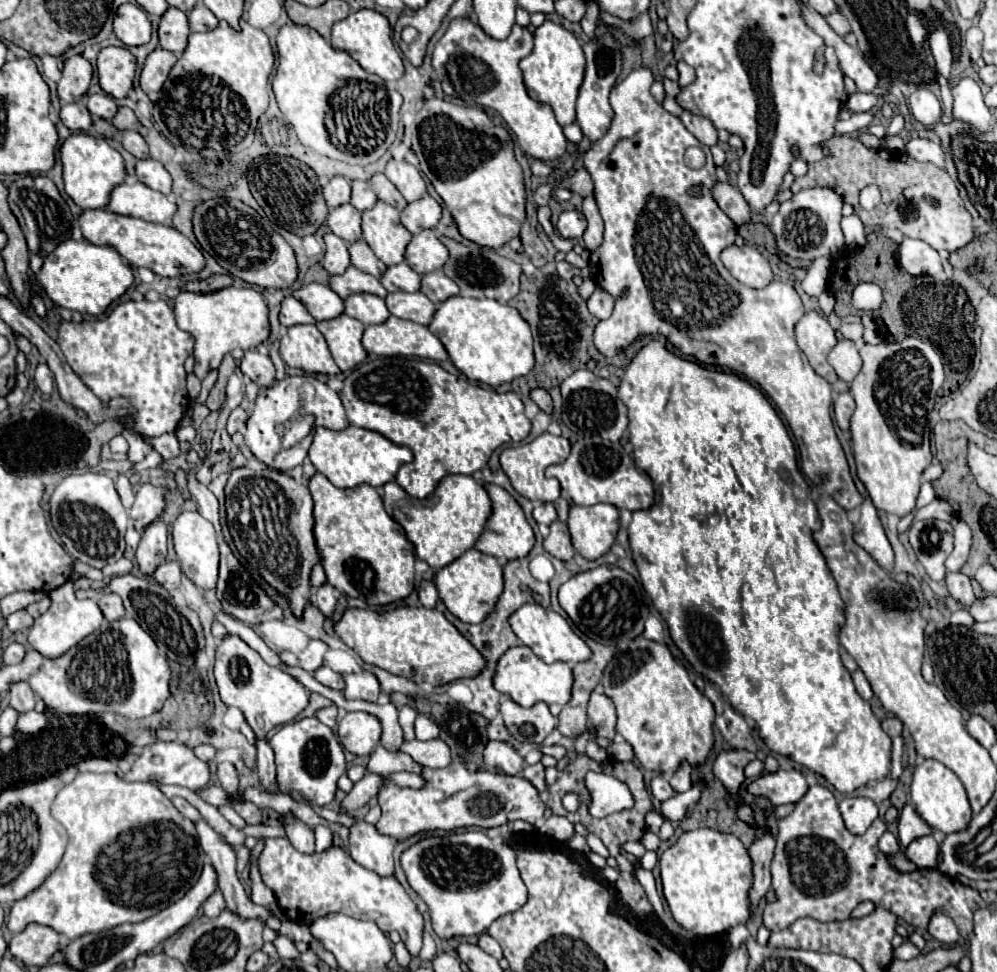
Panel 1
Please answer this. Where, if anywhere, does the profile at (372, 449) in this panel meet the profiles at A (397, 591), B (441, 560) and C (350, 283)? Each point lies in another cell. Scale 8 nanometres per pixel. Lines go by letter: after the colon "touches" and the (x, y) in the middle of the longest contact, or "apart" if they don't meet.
A: touches (346, 487)
B: touches (387, 483)
C: apart

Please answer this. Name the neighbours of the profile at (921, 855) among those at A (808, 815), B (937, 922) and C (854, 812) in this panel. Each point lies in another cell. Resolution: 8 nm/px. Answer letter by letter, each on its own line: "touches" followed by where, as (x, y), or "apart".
A: touches (926, 868)
B: apart
C: apart

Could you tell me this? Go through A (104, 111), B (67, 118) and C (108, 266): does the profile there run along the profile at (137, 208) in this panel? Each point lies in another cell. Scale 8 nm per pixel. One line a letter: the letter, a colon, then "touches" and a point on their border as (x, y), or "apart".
A: apart
B: apart
C: apart

